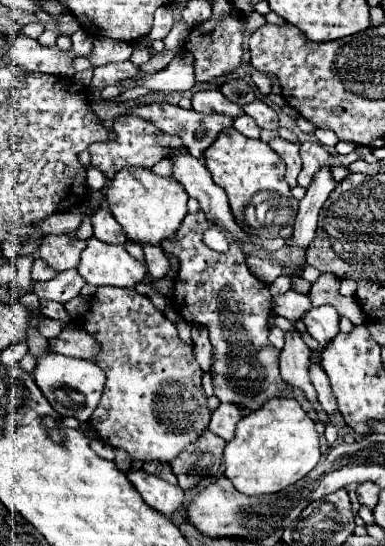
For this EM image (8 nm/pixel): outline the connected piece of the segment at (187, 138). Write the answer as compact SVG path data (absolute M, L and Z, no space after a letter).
M152 103L152 105L140 105L140 107L132 107L128 109L128 113L134 113L142 119L148 119L152 121L158 129L162 129L164 133L170 133L170 135L176 135L184 141L184 147L188 149L188 153L196 159L202 157L202 153L214 143L214 139L218 137L220 131L224 131L226 127L232 127L232 117L222 117L218 113L212 113L212 115L204 115L204 113L194 113L192 109L186 111L182 107L176 107L176 105L170 105L170 103Z

